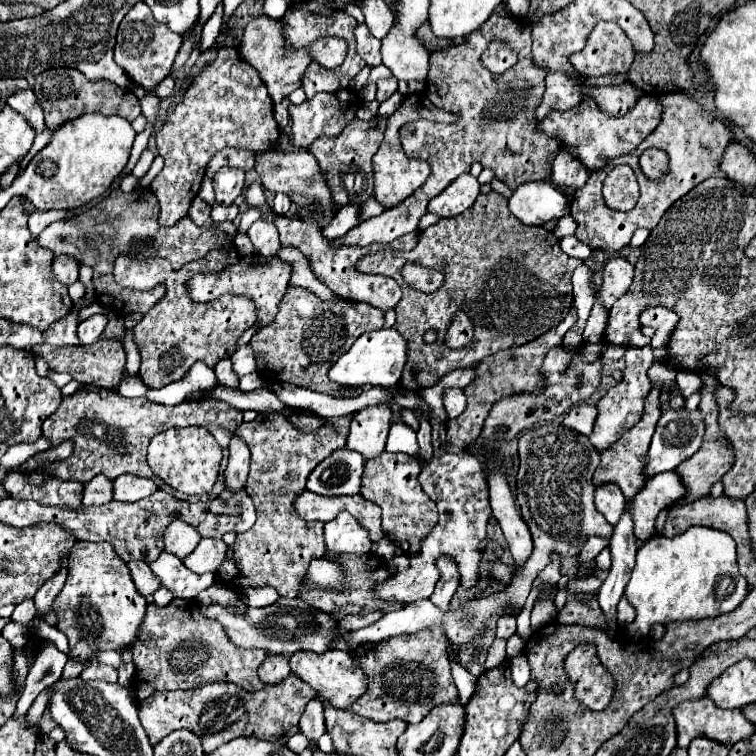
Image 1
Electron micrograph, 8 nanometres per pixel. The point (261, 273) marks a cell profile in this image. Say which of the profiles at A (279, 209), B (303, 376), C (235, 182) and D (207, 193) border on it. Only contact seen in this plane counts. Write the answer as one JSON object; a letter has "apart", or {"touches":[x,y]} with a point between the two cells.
{"A":"apart","B":{"touches":[277,308]},"C":"apart","D":"apart"}

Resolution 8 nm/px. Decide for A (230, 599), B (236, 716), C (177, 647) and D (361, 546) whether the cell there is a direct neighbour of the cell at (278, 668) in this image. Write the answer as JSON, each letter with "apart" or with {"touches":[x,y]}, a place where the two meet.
{"A":"apart","B":{"touches":[279,682]},"C":{"touches":[257,670]},"D":"apart"}

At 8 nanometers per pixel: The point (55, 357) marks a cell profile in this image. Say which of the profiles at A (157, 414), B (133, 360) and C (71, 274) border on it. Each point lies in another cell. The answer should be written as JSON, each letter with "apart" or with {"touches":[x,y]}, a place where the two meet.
{"A":{"touches":[99,386]},"B":{"touches":[125,359]},"C":"apart"}

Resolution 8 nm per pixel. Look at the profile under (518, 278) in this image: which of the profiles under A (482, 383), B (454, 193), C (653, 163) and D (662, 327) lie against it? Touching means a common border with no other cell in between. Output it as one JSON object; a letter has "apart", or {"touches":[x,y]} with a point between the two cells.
{"A":{"touches":[529,340]},"B":{"touches":[463,210]},"C":"apart","D":"apart"}

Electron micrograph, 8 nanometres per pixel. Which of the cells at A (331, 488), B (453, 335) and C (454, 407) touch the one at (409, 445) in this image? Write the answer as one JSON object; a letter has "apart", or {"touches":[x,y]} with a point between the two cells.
{"A":"apart","B":"apart","C":"apart"}

